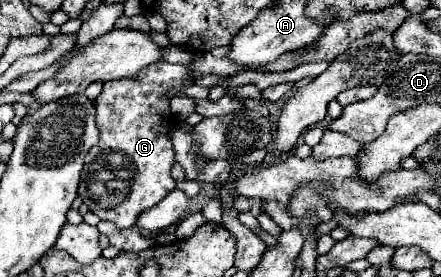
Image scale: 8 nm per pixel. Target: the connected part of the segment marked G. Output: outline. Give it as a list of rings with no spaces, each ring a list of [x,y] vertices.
[[[156,62],[146,66],[132,78],[120,78],[116,82],[104,82],[102,94],[96,98],[96,124],[100,128],[100,142],[88,152],[78,194],[82,202],[100,216],[102,220],[114,222],[118,228],[130,228],[136,222],[136,214],[156,206],[164,200],[174,188],[176,182],[170,176],[170,168],[174,164],[174,150],[170,140],[170,130],[176,128],[178,120],[170,112],[170,90],[182,90],[192,84],[190,68],[182,64]]]

